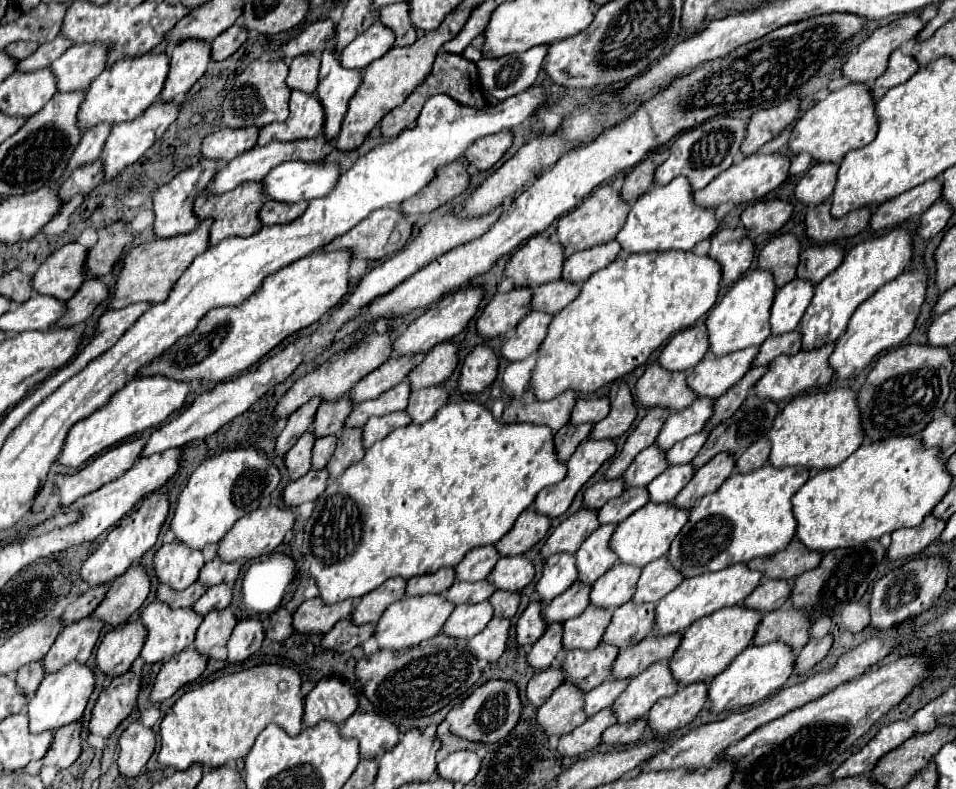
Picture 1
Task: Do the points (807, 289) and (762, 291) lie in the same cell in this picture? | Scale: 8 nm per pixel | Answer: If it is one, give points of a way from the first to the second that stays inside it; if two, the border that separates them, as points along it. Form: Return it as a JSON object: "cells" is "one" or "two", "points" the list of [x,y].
{"cells":"two","points":[[771,334],[771,308],[775,299],[775,294],[777,293],[777,288]]}

